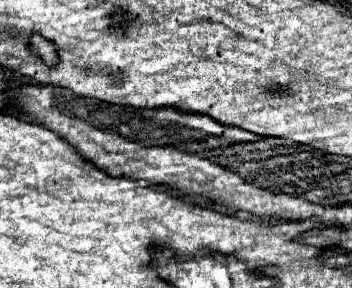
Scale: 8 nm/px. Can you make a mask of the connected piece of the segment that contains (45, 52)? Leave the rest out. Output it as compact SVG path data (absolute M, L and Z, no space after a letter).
M30 34L30 52L40 56L42 62L48 66L58 64L58 50L56 50L54 42L48 42L46 38L42 38L38 34Z

